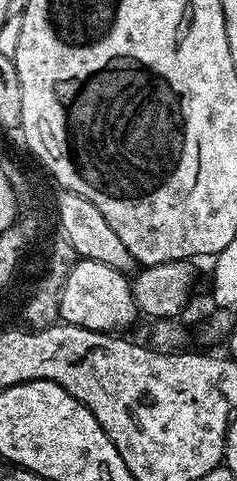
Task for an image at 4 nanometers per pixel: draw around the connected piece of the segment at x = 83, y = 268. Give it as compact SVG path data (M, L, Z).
M79 259L62 287L58 315L65 323L97 332L114 334L122 330L118 328L128 327L136 317L136 307L134 289L127 273L104 266L104 262Z

